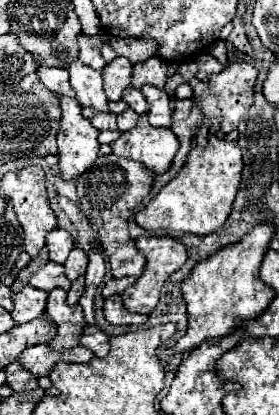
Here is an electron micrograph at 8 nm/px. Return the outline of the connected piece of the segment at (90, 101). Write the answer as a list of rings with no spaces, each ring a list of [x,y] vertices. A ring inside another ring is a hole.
[[[80,62],[70,64],[70,84],[76,92],[76,100],[82,108],[94,108],[100,112],[108,110],[108,98],[102,90],[102,76],[96,70],[90,70],[90,66],[84,66]]]

